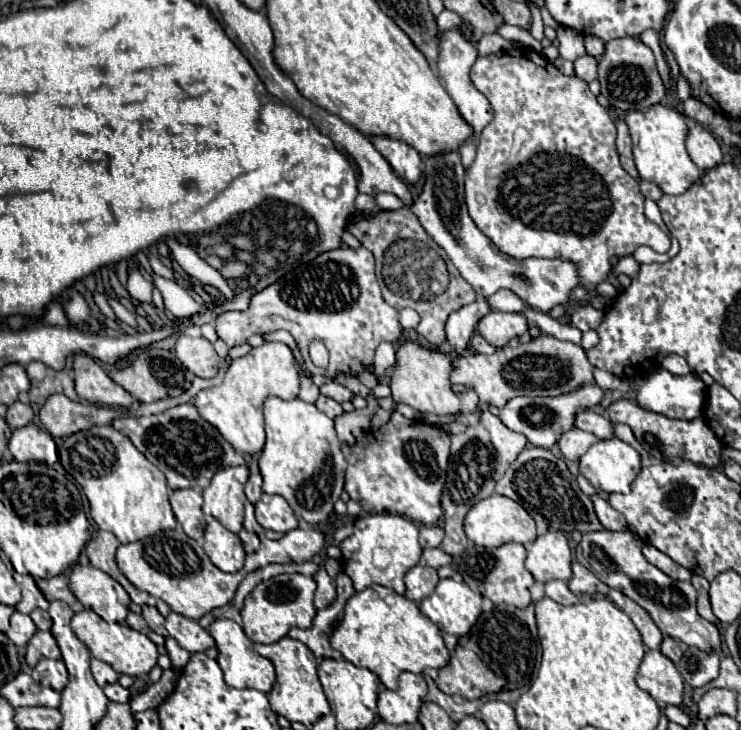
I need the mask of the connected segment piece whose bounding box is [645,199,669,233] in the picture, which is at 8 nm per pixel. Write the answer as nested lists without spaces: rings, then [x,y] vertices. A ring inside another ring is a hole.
[[[651,199],[645,201],[645,215],[647,215],[647,219],[651,219],[653,223],[657,223],[665,233],[669,233],[669,229],[665,227],[665,223],[663,223],[663,219],[661,219],[661,213],[659,213],[659,207],[657,207],[655,201],[651,201]]]

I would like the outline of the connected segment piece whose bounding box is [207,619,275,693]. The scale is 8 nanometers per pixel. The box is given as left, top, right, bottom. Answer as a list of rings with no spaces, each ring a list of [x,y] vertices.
[[[215,619],[209,627],[207,627],[207,633],[215,639],[217,643],[217,663],[223,671],[223,677],[225,677],[225,683],[235,687],[235,689],[257,689],[257,691],[263,691],[263,693],[269,693],[273,683],[275,683],[275,667],[269,659],[263,659],[259,657],[257,653],[253,653],[253,641],[247,639],[247,635],[243,633],[243,629],[231,621],[231,619]]]

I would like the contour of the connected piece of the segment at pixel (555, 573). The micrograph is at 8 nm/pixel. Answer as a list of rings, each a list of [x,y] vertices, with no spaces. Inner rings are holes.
[[[547,531],[545,535],[539,535],[529,547],[525,567],[539,583],[549,583],[553,579],[569,581],[571,549],[567,537],[561,531]]]

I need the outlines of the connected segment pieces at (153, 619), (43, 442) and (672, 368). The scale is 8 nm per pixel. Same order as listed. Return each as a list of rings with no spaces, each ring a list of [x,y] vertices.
[[[143,605],[143,617],[145,617],[145,621],[147,621],[147,625],[149,625],[151,629],[157,629],[157,627],[161,627],[161,625],[165,623],[165,619],[163,619],[161,613],[157,611],[157,607],[147,607],[147,605]]]
[[[33,423],[11,433],[9,451],[19,463],[35,461],[51,467],[59,460],[53,437]]]
[[[677,354],[667,356],[663,360],[663,363],[661,363],[661,367],[675,375],[686,375],[692,373],[687,361]]]

